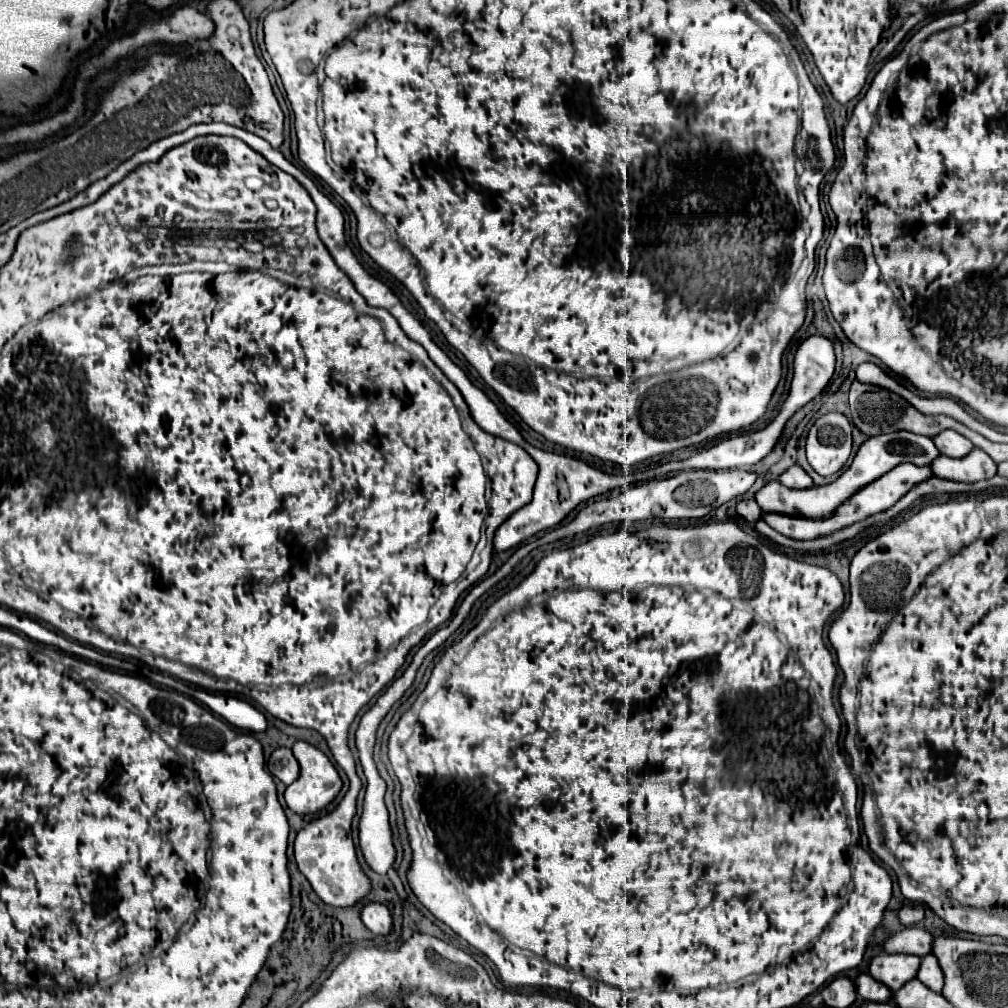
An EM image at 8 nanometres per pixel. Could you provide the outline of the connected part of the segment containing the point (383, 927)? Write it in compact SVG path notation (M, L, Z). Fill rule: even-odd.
M368 903L362 909L362 921L374 935L382 935L382 937L386 937L394 925L388 907L382 903Z

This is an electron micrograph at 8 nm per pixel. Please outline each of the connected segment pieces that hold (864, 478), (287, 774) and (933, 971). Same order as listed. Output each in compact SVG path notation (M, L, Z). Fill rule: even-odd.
M908 431L874 435L866 443L862 443L850 469L846 469L834 483L824 485L824 487L810 487L810 489L794 491L794 489L786 489L778 481L770 481L756 493L756 501L766 513L774 511L774 513L786 513L786 515L794 515L794 517L822 519L822 517L830 517L830 513L834 513L834 509L838 509L838 505L846 503L848 497L852 497L858 489L870 485L872 481L876 481L878 477L882 477L884 473L894 469L896 465L914 463L918 467L930 467L930 461L934 461L934 457L940 457L940 455L942 453L934 445L934 441L924 435L916 435L916 433L908 433Z
M282 747L282 749L276 749L270 755L270 759L268 759L268 771L274 777L278 777L288 787L298 777L300 767L298 767L298 761L294 759L292 751L286 749L286 747Z
M934 955L922 957L922 965L920 965L920 971L918 971L918 979L926 987L930 987L934 993L942 993L944 977L942 977L942 969L938 965L938 959Z

